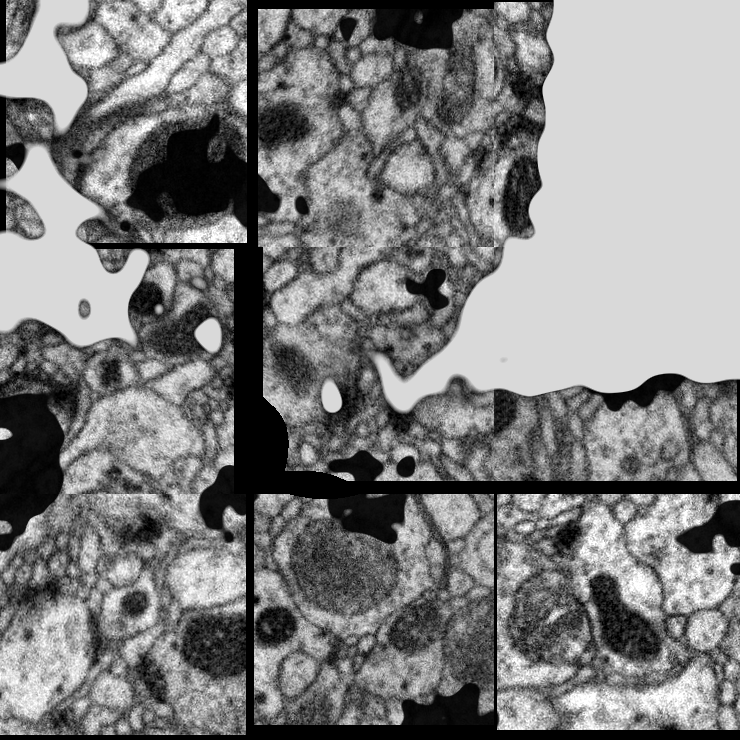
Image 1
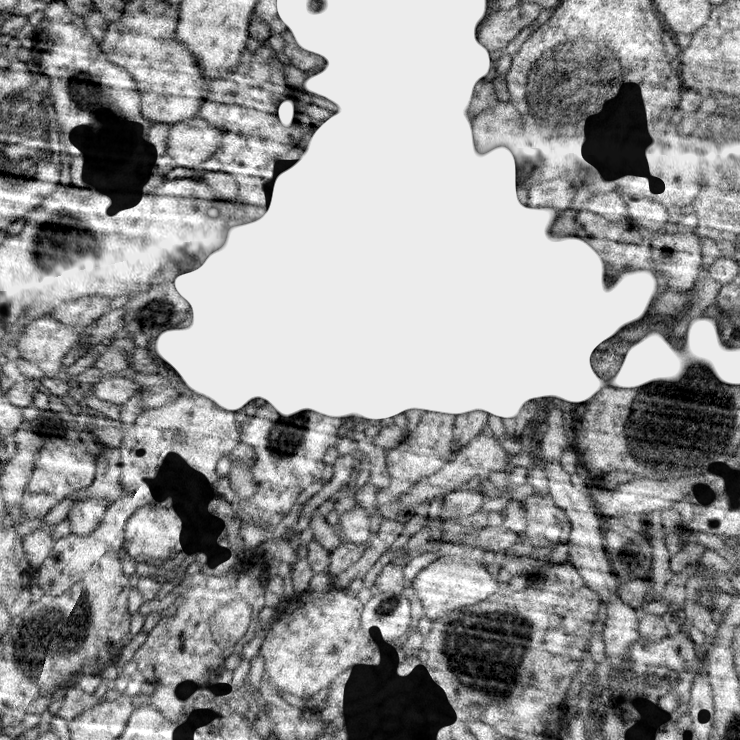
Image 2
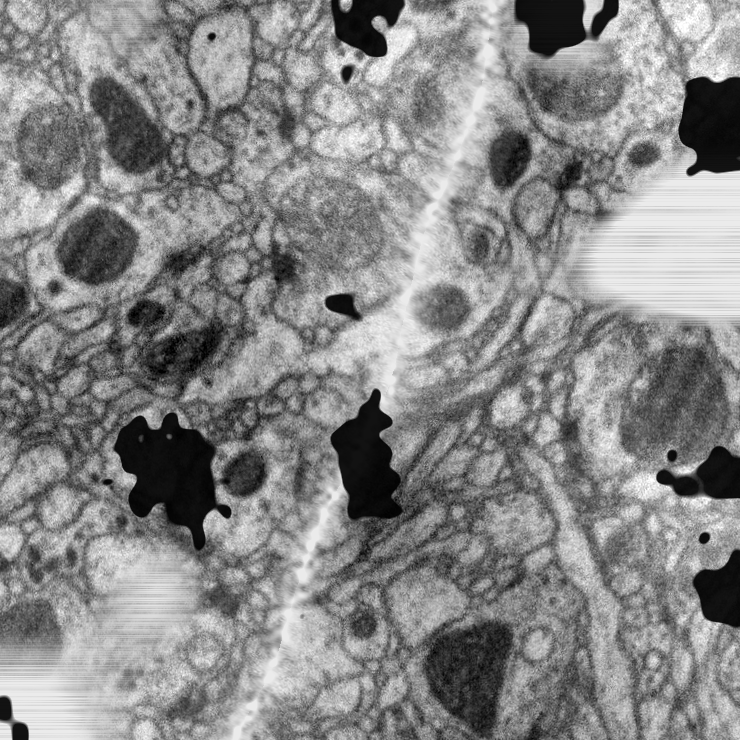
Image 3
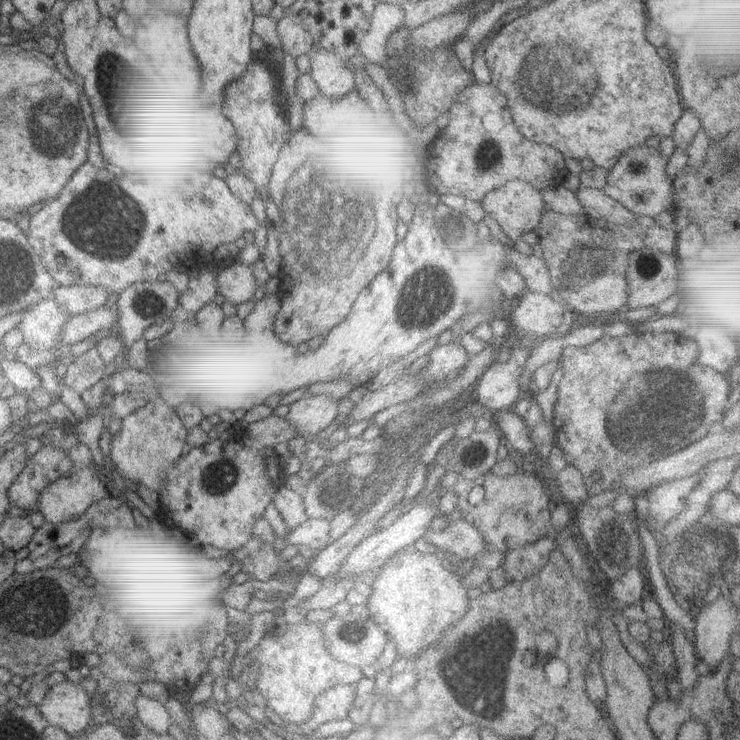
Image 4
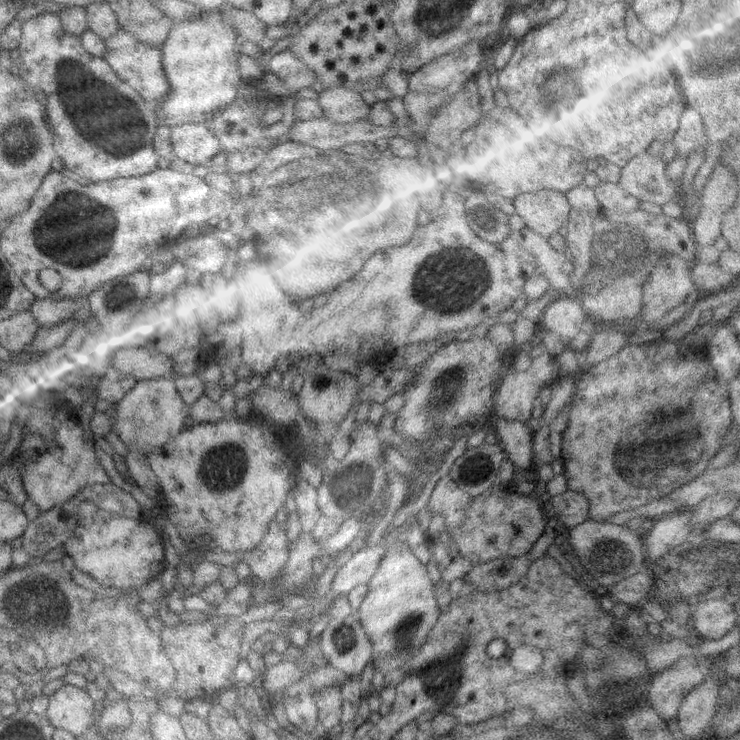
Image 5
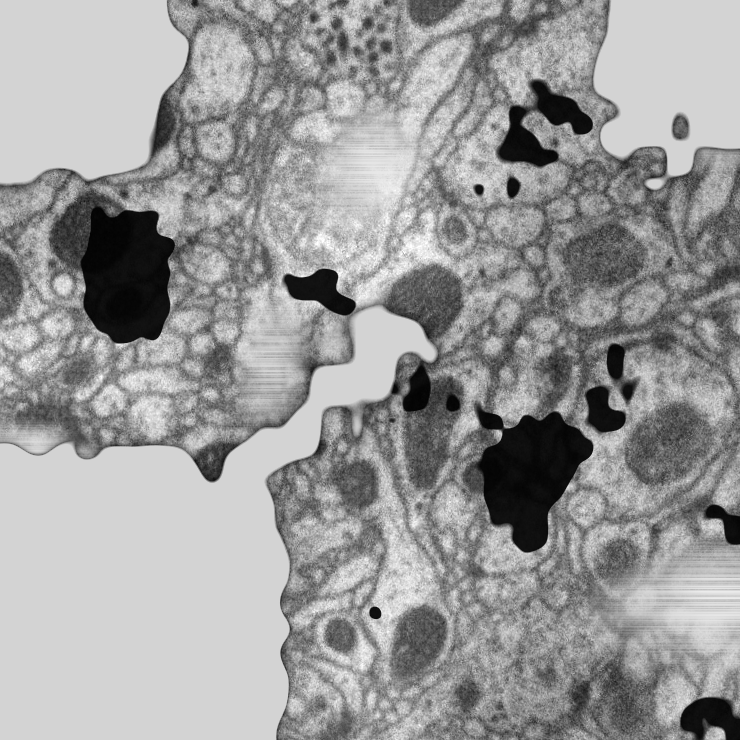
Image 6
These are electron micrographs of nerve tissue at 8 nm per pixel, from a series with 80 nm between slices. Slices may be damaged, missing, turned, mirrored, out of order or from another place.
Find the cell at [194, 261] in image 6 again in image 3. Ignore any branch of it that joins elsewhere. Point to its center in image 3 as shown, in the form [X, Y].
[230, 269]

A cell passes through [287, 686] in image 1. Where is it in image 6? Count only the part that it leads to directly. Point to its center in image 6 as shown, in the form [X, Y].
[517, 226]

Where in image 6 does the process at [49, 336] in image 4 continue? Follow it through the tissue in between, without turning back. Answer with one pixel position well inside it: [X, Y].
[20, 338]

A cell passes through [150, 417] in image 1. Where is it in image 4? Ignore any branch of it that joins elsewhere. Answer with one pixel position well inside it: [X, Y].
[146, 446]

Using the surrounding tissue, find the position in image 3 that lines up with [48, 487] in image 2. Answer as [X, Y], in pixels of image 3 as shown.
[22, 481]

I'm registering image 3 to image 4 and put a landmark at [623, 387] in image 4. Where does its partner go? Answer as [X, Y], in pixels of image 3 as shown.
[638, 384]

